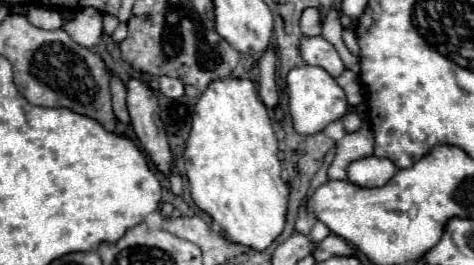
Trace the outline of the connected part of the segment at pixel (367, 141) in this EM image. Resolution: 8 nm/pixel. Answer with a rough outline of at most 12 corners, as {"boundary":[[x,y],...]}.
{"boundary":[[369,125],[345,133],[329,179],[345,181],[349,163],[373,155]]}

